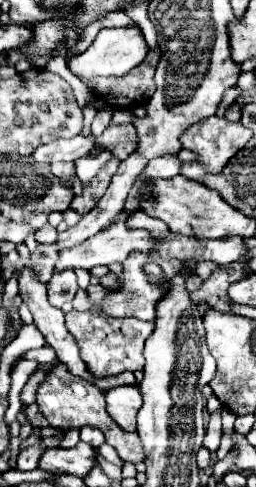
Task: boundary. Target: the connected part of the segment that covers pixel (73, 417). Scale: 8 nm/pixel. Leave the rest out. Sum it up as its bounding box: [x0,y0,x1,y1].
[37,363,143,463]

